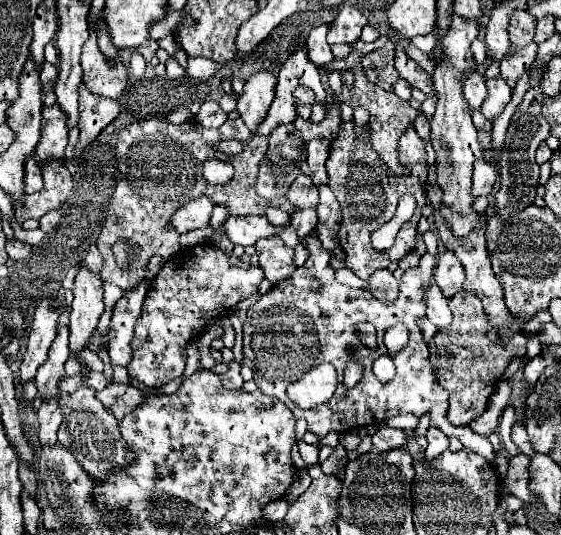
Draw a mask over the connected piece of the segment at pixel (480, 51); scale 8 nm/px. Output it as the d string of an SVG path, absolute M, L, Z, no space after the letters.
M474 40L474 42L472 42L472 52L474 52L474 60L476 60L476 64L478 64L478 66L484 66L486 60L488 60L488 54L486 54L486 46L484 46L484 42Z

